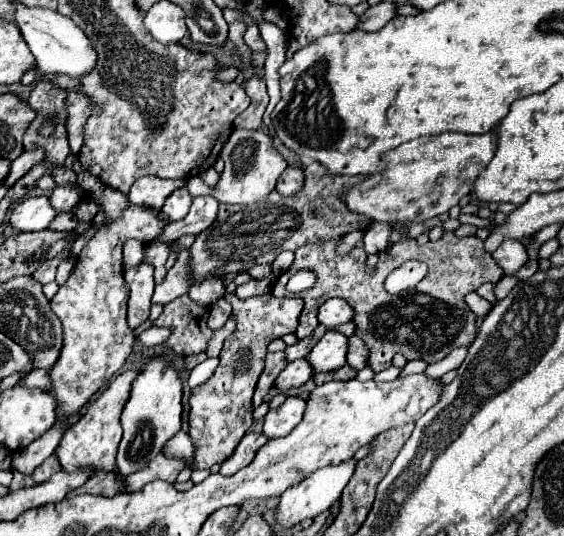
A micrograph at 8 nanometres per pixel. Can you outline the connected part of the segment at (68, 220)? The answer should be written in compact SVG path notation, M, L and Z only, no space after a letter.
M58 213L54 217L54 221L48 225L50 231L72 231L76 227L78 219L74 217L74 213Z

